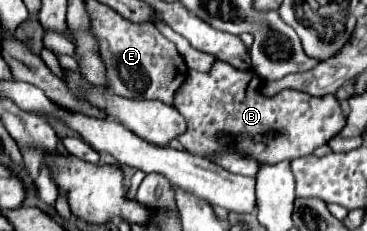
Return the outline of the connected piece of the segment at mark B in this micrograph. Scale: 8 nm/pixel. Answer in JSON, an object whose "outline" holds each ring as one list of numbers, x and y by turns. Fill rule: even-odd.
{"outline":[[215,62,213,70,209,72,191,70,187,82,179,88,179,94,175,94,175,108,187,120,187,132,179,136,179,142,191,154,205,156,209,152,237,148,243,150,247,156,255,158,257,162,267,162,267,164,277,164,281,160,295,160,299,156,307,156,317,146,327,144,347,124,347,118,335,94,325,94,321,98,315,98,299,90,283,90,273,98,265,98,259,94,259,76,255,76,253,70,241,72,225,62]]}

